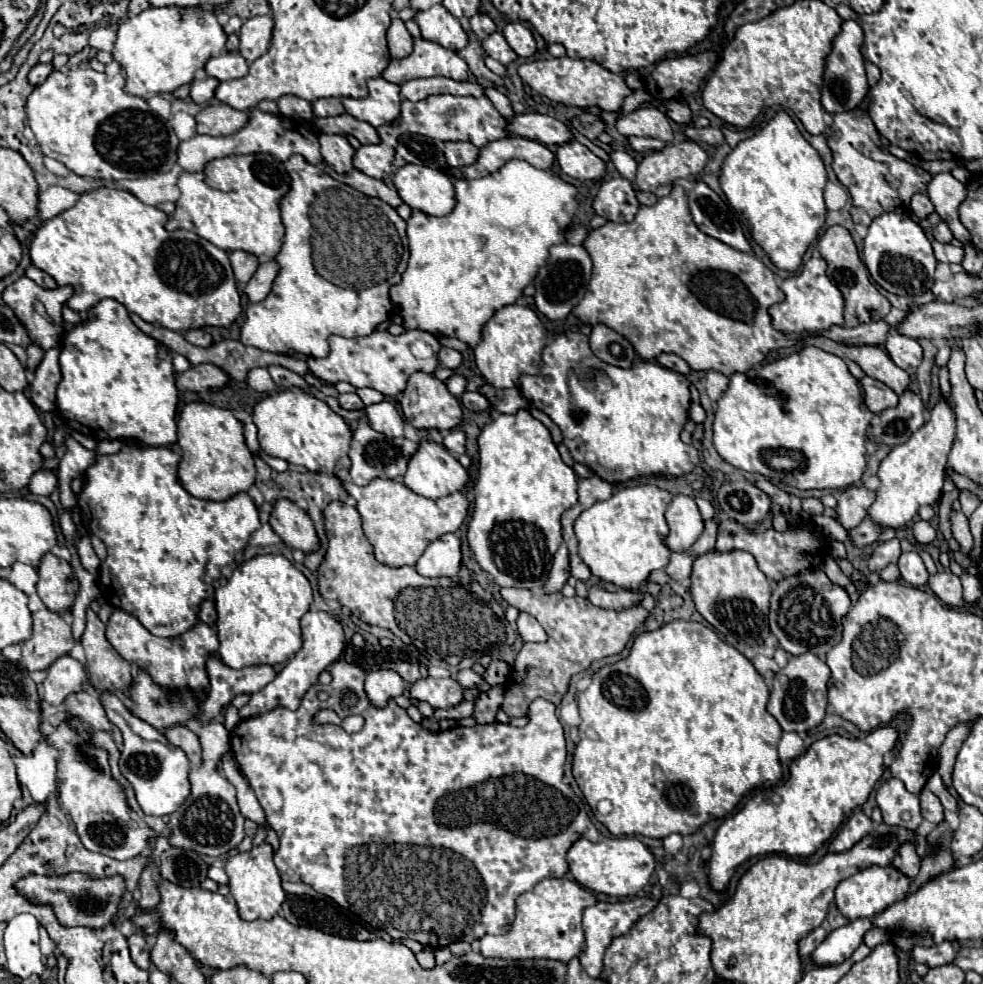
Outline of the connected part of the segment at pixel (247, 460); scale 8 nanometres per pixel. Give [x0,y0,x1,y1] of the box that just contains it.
[179,403,255,501]

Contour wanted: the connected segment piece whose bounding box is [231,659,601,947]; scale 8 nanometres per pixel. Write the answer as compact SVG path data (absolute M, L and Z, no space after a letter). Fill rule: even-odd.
M345 659L335 661L329 667L333 681L329 685L317 683L307 691L297 711L289 711L285 707L277 707L273 711L267 711L257 717L243 719L233 731L231 731L231 749L235 755L235 761L241 769L241 773L247 777L251 789L255 791L265 815L267 823L275 829L279 835L279 849L273 855L275 867L279 869L281 881L293 881L293 883L307 883L317 893L327 895L341 907L349 909L351 913L359 915L363 921L373 925L375 929L385 929L393 939L413 939L421 945L429 947L445 947L455 941L467 941L473 943L479 937L491 933L491 935L503 935L509 931L513 919L515 919L515 897L523 891L529 891L535 883L539 883L545 877L563 877L567 873L567 861L565 855L569 847L577 839L589 839L597 843L601 839L601 833L591 823L585 803L575 795L575 791L563 783L563 763L567 757L565 749L565 735L563 727L555 715L555 705L545 699L535 699L529 707L529 723L525 727L513 727L505 723L489 723L489 725L475 725L475 727L455 727L447 731L431 733L417 725L403 707L399 707L393 699L387 701L387 705L375 707L363 689L365 671L357 665L347 663ZM343 691L355 691L359 695L359 703L351 707L349 711L341 709L341 695ZM321 709L333 709L339 717L347 715L361 715L365 719L365 725L359 733L345 733L339 725L313 725L313 715Z

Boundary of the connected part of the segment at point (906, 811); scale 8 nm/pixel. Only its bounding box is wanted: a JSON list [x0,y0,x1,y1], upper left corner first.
[877,779,923,829]

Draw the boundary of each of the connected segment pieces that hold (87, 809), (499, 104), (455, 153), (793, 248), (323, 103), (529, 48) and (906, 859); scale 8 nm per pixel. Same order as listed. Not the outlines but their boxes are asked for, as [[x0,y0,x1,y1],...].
[[47,723,157,861],[483,87,515,121],[445,141,479,167],[719,111,827,271],[313,97,345,117],[503,23,535,57],[893,843,919,877]]

